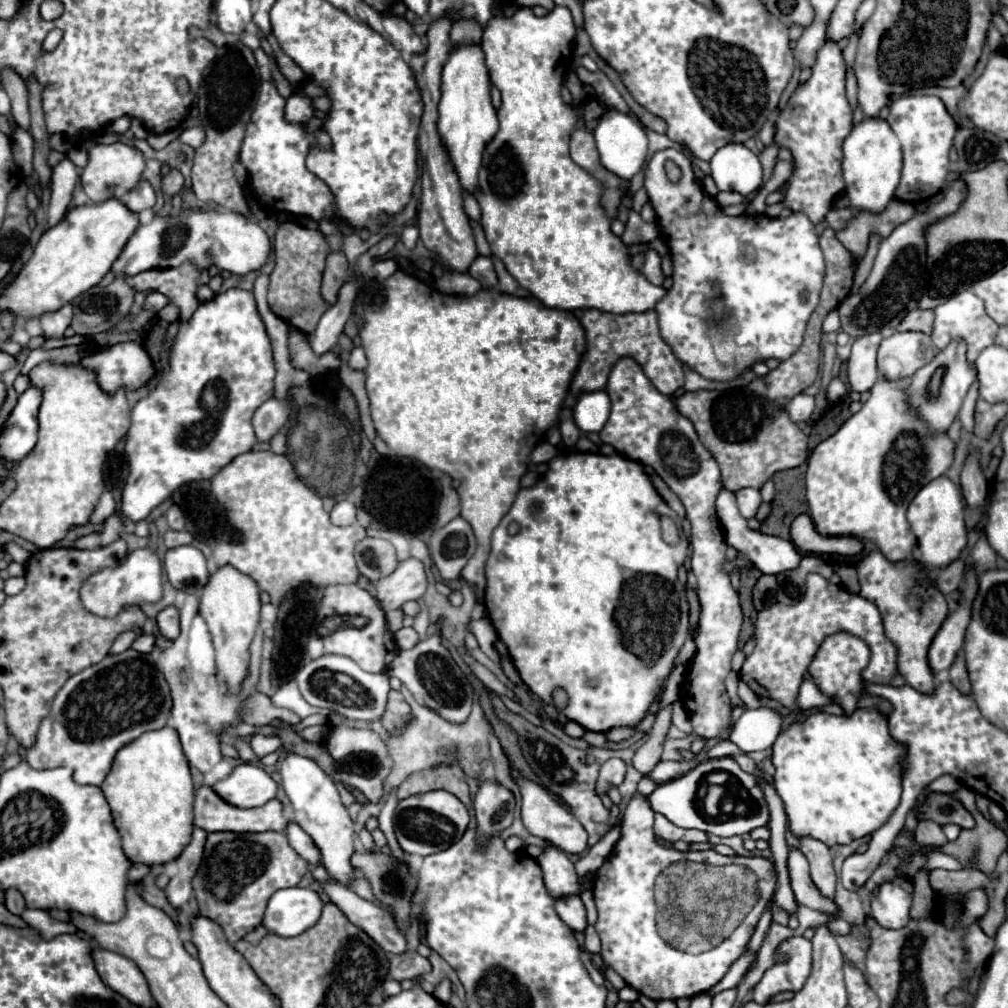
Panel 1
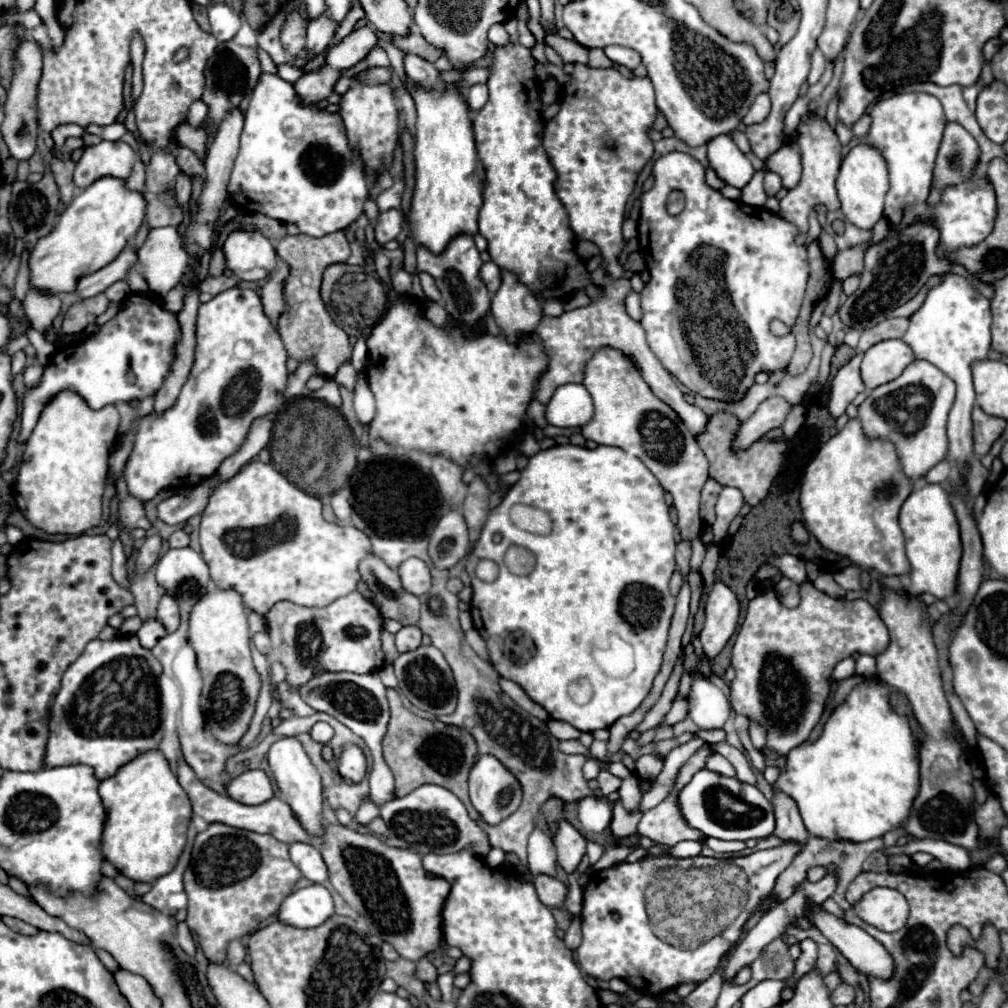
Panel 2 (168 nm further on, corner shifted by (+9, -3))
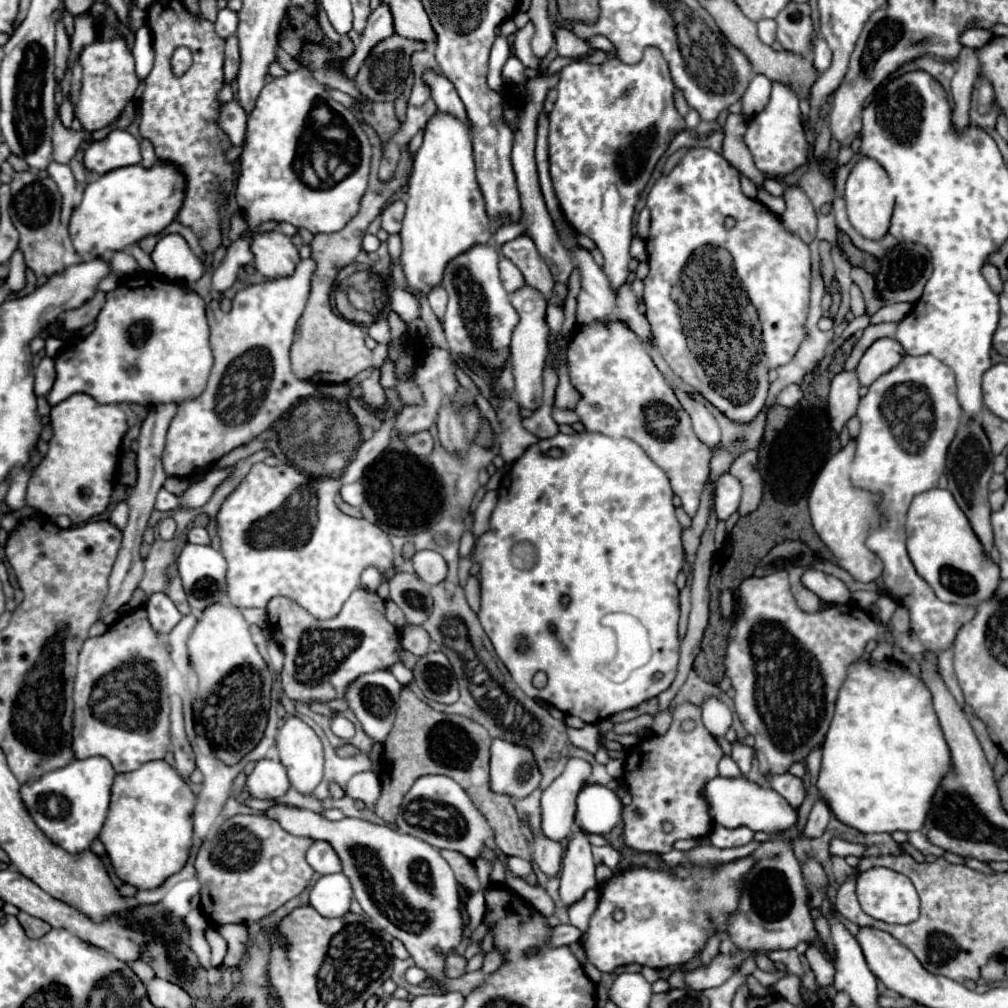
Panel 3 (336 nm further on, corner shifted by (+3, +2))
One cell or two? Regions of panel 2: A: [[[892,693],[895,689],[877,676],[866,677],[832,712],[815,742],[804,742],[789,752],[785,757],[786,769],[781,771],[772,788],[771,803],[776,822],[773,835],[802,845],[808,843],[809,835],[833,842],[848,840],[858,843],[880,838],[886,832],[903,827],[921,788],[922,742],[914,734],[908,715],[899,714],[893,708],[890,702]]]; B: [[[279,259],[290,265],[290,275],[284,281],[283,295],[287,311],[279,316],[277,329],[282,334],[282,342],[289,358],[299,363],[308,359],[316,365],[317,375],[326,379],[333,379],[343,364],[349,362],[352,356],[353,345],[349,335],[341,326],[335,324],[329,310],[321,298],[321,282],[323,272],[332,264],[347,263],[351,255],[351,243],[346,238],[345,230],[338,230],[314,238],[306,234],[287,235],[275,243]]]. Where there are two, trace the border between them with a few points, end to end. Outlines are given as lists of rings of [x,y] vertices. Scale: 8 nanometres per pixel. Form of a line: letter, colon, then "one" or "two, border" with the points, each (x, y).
A: two, border (773, 787), (781, 789), (794, 801), (802, 823), (809, 834)
B: one

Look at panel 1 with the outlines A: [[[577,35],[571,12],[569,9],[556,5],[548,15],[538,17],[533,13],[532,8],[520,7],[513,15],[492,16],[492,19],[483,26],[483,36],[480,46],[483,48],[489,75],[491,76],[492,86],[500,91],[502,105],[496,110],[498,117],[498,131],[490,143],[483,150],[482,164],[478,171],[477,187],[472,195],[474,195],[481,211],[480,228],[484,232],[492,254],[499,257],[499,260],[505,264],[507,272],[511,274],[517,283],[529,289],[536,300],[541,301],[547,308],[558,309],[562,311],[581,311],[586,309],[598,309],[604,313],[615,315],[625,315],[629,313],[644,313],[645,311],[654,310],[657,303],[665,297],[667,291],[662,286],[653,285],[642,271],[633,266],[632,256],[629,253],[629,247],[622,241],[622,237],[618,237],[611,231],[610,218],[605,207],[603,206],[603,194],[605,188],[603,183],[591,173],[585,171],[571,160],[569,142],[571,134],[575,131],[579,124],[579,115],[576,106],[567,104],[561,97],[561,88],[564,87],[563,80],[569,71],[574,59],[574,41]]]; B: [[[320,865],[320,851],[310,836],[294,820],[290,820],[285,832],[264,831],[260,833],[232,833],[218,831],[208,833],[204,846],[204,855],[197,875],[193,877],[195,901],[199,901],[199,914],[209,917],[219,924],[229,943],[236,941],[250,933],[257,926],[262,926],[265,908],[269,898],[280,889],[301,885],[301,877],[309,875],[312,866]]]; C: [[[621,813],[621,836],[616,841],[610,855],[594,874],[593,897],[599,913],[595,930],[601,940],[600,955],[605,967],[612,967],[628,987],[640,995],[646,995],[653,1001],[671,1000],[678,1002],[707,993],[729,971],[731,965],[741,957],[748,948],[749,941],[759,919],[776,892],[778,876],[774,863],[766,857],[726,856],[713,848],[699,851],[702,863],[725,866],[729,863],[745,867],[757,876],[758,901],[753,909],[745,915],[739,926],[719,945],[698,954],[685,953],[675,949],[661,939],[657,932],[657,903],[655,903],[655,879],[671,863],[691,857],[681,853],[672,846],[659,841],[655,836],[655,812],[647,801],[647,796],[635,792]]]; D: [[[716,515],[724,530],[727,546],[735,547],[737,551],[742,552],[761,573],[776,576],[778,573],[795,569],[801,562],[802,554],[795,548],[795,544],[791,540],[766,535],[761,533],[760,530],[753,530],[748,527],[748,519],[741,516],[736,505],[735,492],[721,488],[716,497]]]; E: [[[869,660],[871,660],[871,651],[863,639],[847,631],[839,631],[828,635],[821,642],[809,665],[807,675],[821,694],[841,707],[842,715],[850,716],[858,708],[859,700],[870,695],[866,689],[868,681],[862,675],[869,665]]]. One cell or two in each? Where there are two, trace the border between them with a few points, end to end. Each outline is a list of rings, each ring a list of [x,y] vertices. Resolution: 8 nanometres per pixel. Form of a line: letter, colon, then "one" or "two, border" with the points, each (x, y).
A: one
B: two, border (285, 832), (288, 844), (309, 867)
C: one
D: one
E: one

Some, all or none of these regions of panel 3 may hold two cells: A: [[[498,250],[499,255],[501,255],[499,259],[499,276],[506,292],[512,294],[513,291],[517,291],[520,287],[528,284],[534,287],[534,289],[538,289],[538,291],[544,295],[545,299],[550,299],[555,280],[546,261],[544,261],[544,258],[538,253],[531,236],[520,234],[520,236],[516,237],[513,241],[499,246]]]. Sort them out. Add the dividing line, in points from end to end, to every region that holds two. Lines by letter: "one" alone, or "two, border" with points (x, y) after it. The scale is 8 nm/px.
A: two, border (501, 257), (507, 258), (519, 270), (525, 283)

